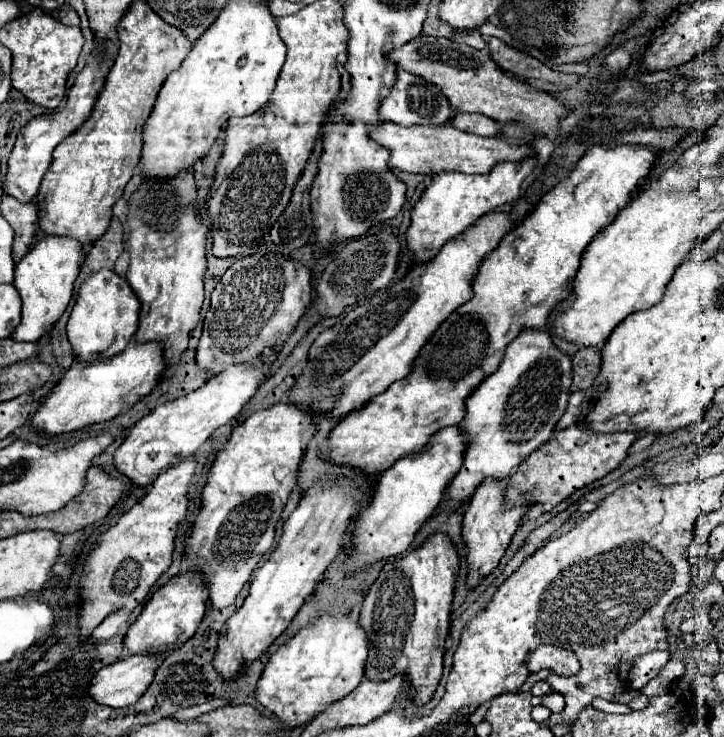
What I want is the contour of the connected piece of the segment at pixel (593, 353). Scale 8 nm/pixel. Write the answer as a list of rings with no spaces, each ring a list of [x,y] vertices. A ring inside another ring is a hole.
[[[599,347],[579,349],[579,353],[573,357],[573,389],[591,387],[599,371],[601,371]]]

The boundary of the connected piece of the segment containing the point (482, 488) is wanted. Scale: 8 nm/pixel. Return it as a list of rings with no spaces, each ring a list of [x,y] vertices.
[[[485,479],[469,499],[469,507],[463,517],[463,539],[467,545],[467,561],[469,561],[469,577],[467,583],[473,589],[481,575],[489,575],[505,555],[505,549],[509,547],[509,541],[521,523],[523,515],[527,513],[529,505],[521,507],[507,507],[505,503],[505,491],[507,483],[505,479]]]

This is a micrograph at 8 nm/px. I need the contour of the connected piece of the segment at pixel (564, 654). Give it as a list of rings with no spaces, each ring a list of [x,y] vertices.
[[[539,645],[527,661],[529,671],[551,667],[560,676],[571,676],[579,671],[579,661],[573,651],[557,645]]]

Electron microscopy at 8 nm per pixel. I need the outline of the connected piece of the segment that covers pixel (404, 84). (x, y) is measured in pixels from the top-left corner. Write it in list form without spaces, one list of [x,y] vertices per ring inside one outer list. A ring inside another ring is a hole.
[[[399,69],[397,81],[391,89],[391,93],[381,101],[379,105],[379,119],[389,119],[393,123],[401,125],[437,125],[437,123],[447,123],[453,117],[453,111],[449,107],[449,101],[433,83],[427,83],[425,79]]]

